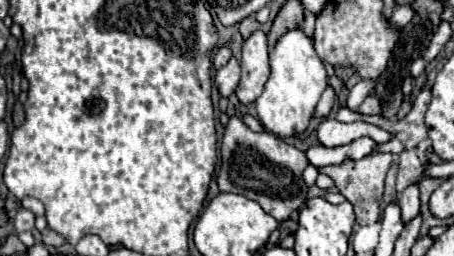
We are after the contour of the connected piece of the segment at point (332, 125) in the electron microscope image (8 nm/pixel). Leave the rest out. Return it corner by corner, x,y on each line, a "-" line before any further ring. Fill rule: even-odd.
326,119
318,125
318,139
324,147
338,147
352,143
358,137
372,137
376,143
386,143
392,135
380,127
368,125
364,121
354,121
354,123
340,123
336,119

